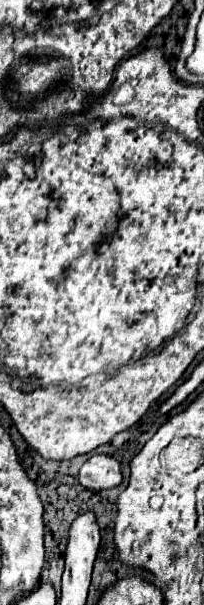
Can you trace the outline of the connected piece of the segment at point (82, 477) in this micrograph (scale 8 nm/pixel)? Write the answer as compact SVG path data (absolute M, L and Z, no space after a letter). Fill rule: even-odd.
M91 455L83 467L79 469L77 481L91 491L111 489L121 483L121 467L119 461L109 455Z

